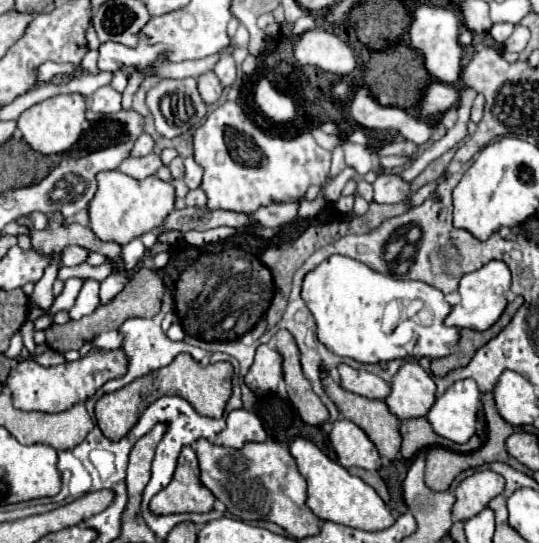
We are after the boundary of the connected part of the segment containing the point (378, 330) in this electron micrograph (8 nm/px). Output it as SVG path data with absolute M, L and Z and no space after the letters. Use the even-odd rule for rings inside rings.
M332 255L304 275L302 299L306 301L308 309L312 309L316 319L318 341L324 343L332 353L350 357L360 363L382 363L406 357L440 359L452 355L460 341L460 329L444 325L444 319L452 307L446 303L442 291L422 281L386 277L368 265L344 255ZM416 299L422 301L424 309L432 313L430 323L420 325L418 315L400 315L396 321L392 321L390 315L384 315L390 301Z

